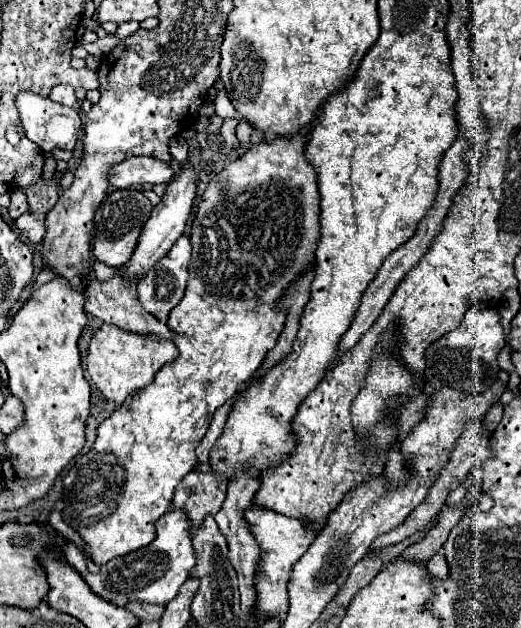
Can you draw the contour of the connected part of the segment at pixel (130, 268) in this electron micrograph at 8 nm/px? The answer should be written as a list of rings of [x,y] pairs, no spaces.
[[[191,160],[183,162],[179,176],[167,184],[161,202],[153,208],[149,220],[145,222],[143,232],[141,232],[141,238],[139,238],[139,244],[135,248],[135,256],[131,256],[131,260],[121,268],[123,278],[133,278],[133,276],[141,278],[141,274],[147,272],[147,268],[153,268],[153,264],[157,260],[161,260],[169,252],[167,248],[171,248],[175,244],[175,240],[185,232],[187,220],[191,216],[193,200],[197,196],[197,184],[199,184],[199,178],[197,178],[197,172],[195,172],[193,162]]]

